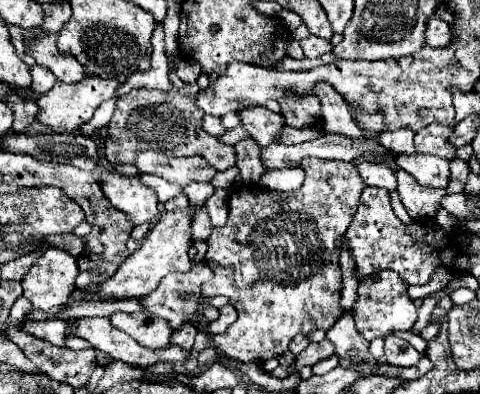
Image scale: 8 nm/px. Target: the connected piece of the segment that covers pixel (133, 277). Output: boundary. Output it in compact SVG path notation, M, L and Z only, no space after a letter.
M172 210L164 212L158 222L150 228L148 236L142 240L142 246L130 254L118 268L118 272L104 282L100 296L102 298L140 298L156 290L158 282L170 272L188 272L192 262L188 258L188 250L192 246L192 210Z

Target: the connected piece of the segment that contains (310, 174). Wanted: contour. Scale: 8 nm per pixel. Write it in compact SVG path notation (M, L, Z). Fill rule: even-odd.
M304 158L300 168L306 172L302 186L294 192L262 190L260 186L236 186L228 196L228 220L220 228L212 228L208 238L206 264L214 276L202 284L202 294L228 296L238 310L238 320L224 334L206 334L208 348L216 350L218 358L228 356L240 362L266 362L282 356L296 334L308 334L318 328L330 328L340 316L340 250L344 230L350 226L356 212L364 182L352 162Z

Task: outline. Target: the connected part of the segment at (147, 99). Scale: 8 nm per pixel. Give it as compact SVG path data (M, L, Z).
M186 84L182 88L172 88L170 94L162 90L148 90L148 88L134 88L128 94L120 96L116 102L116 114L110 120L108 136L104 142L104 154L112 164L132 164L134 156L140 150L160 150L172 152L176 156L202 156L208 164L224 172L236 166L236 152L234 146L226 146L202 130L202 116L196 110L196 102L192 98L198 94L198 84Z

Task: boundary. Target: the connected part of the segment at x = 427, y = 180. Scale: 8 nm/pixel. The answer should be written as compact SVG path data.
M422 154L396 156L396 166L414 176L420 186L446 188L450 184L450 168L446 158L422 156Z

